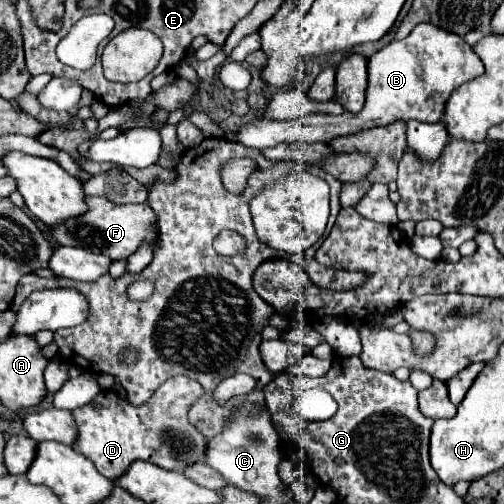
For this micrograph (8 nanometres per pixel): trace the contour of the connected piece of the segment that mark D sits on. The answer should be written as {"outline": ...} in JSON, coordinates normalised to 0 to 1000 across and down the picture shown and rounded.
{"outline":[[[343,746],[323,758],[284,806],[260,806],[252,794],[236,790],[232,778],[200,774],[181,802],[145,813],[153,837],[149,893],[169,901],[216,952],[240,944],[264,913],[292,913],[327,933],[359,937],[399,913],[411,889],[411,869],[395,853],[383,853],[371,833],[375,810],[403,782],[403,766],[371,746]]]}

